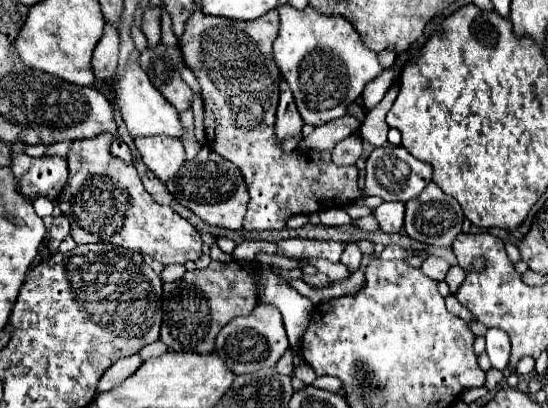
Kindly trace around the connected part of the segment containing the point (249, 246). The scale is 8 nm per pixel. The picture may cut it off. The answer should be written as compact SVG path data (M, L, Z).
M242 241L236 245L234 249L234 257L236 259L254 259L258 251L266 251L266 253L276 253L276 243L268 243L268 241Z

